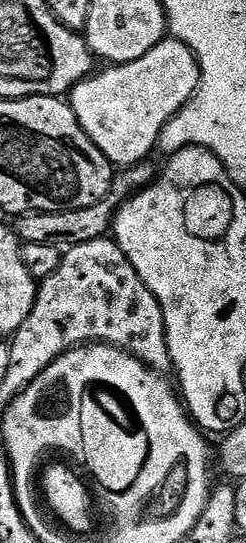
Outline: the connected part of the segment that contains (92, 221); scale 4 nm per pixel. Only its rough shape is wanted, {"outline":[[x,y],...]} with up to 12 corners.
{"outline":[[153,161],[123,169],[92,208],[17,219],[22,242],[69,248],[107,237],[118,207],[156,177]]}

